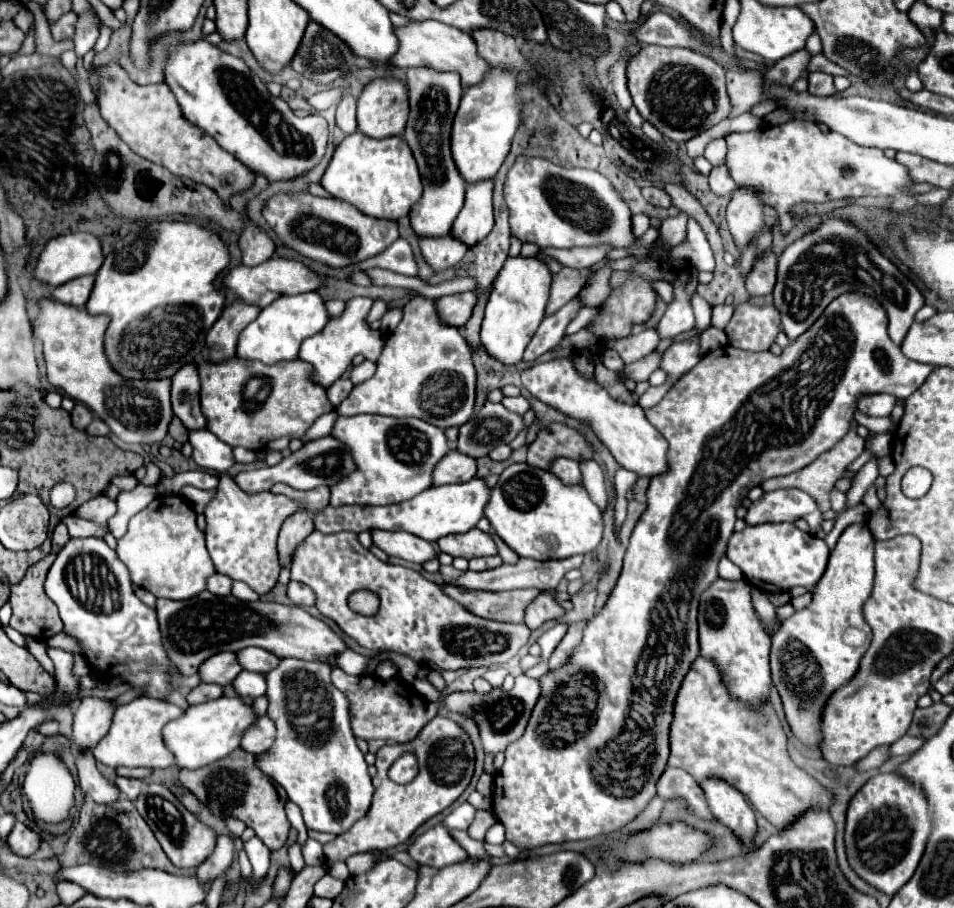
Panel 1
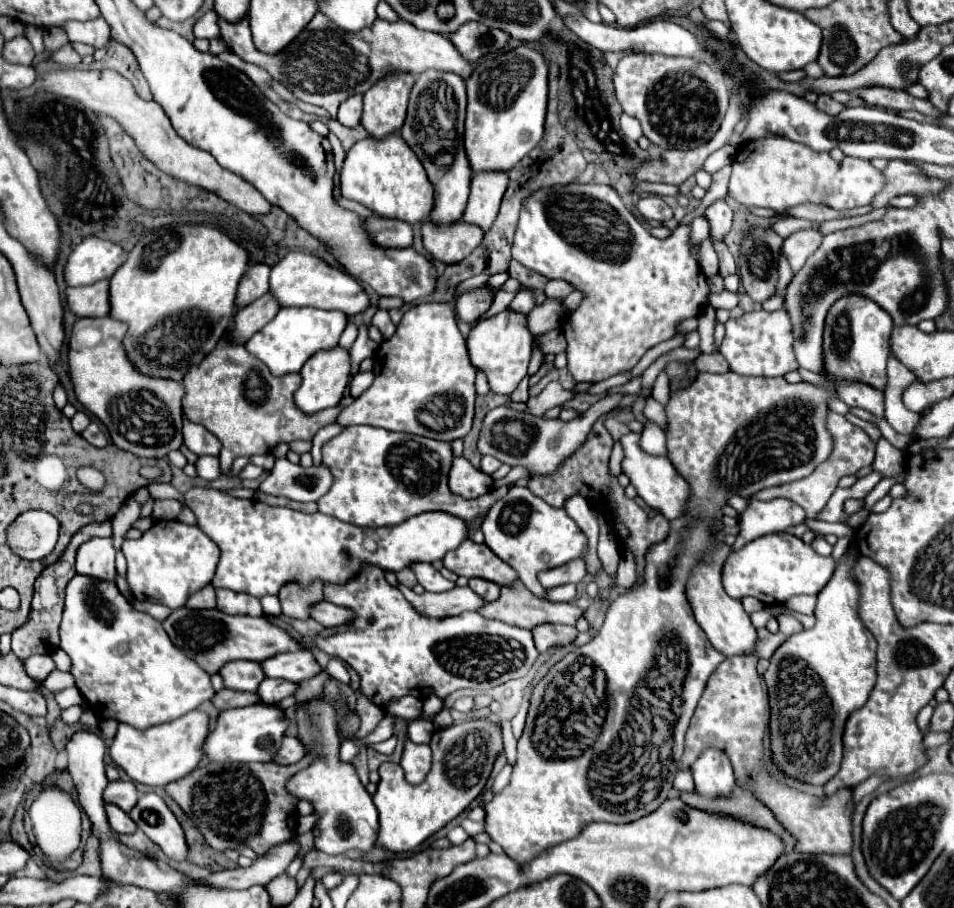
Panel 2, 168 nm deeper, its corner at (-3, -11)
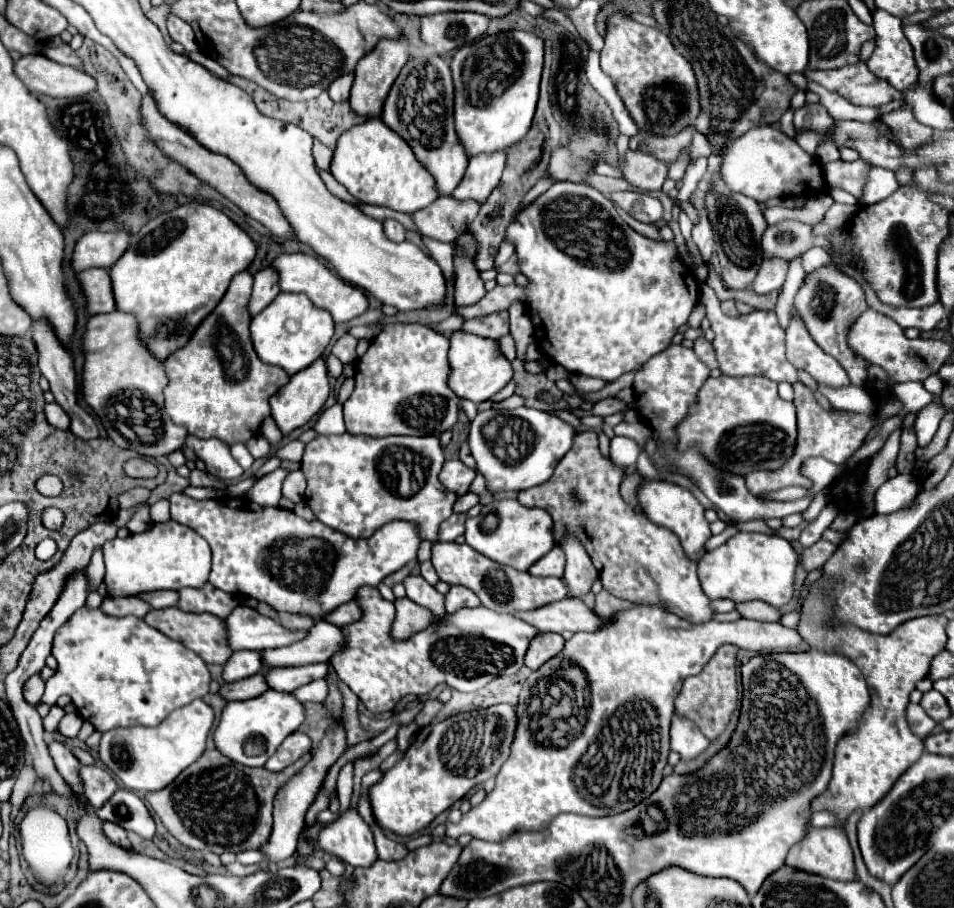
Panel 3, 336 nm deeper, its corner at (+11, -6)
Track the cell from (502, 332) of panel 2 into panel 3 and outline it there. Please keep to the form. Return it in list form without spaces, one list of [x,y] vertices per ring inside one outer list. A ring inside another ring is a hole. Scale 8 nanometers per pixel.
[[[463,332],[451,334],[451,350],[449,350],[449,378],[447,384],[457,394],[457,398],[471,400],[475,404],[489,400],[493,394],[497,394],[501,388],[505,388],[513,376],[509,360],[499,352],[497,342],[481,336],[471,336]]]

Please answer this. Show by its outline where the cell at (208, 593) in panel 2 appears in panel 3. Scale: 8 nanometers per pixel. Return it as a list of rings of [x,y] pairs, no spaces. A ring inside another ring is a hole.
[[[159,590],[159,592],[149,592],[149,594],[135,594],[137,598],[141,598],[143,602],[151,604],[151,608],[167,608],[167,606],[175,606],[179,596],[173,590]]]

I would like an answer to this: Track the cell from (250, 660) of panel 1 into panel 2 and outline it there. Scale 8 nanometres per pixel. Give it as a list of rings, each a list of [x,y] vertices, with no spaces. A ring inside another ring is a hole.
[[[305,649],[297,653],[279,653],[261,663],[265,677],[279,677],[287,681],[303,681],[321,671],[315,657]]]

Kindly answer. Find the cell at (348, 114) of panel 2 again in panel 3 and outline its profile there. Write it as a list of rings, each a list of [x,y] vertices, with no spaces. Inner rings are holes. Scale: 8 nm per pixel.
[[[341,74],[341,78],[337,78],[337,82],[333,82],[333,86],[329,86],[327,92],[335,102],[341,102],[349,98],[351,84],[353,84],[353,74]]]

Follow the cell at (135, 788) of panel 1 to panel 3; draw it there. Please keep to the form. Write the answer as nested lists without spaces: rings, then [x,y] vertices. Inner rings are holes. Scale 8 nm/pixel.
[[[81,766],[81,786],[83,786],[85,800],[95,810],[103,806],[103,802],[107,802],[117,790],[117,784],[109,774],[109,770],[101,766]]]

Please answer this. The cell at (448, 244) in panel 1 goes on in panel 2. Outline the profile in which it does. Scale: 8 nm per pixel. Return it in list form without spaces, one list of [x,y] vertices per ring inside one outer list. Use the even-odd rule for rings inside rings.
[[[457,221],[447,227],[435,227],[431,223],[423,223],[423,245],[433,255],[433,259],[453,265],[465,259],[483,239],[483,231],[475,225],[467,225]]]

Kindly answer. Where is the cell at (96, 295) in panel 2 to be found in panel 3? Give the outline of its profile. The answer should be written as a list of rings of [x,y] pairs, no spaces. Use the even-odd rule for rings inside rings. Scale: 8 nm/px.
[[[89,268],[79,272],[81,286],[87,296],[89,314],[109,314],[115,310],[115,298],[109,268]]]

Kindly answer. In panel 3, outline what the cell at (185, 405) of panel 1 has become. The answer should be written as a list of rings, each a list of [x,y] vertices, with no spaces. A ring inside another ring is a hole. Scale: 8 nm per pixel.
[[[187,438],[187,444],[205,464],[207,472],[221,480],[233,480],[243,476],[241,466],[233,460],[229,446],[225,446],[221,440],[199,440],[199,438]]]

